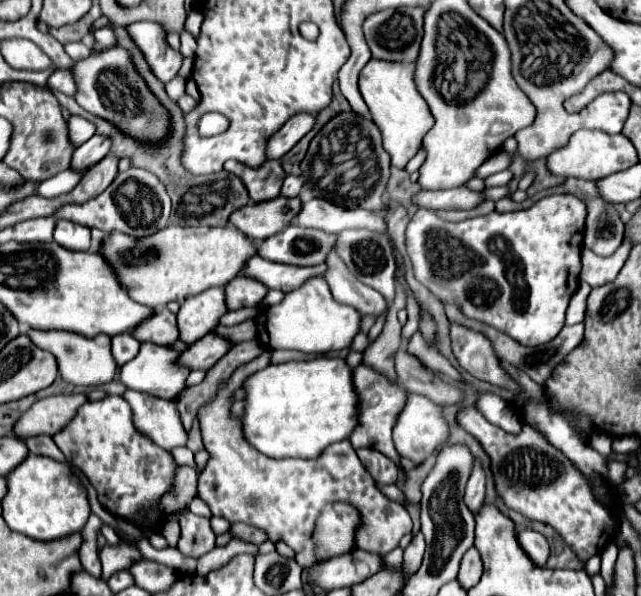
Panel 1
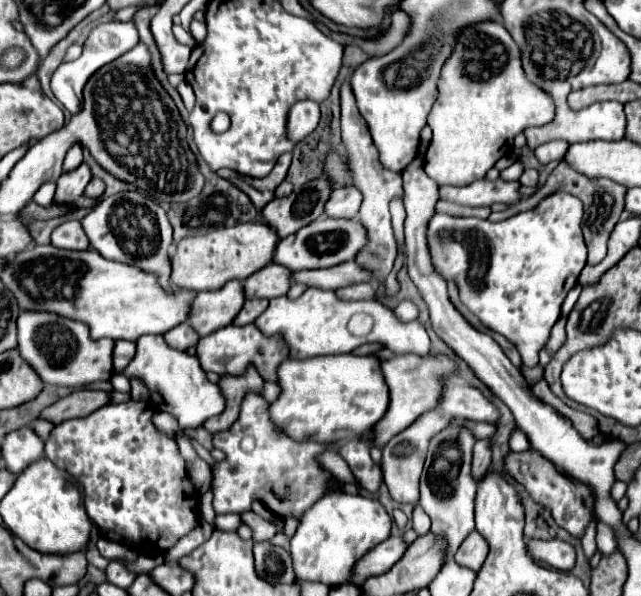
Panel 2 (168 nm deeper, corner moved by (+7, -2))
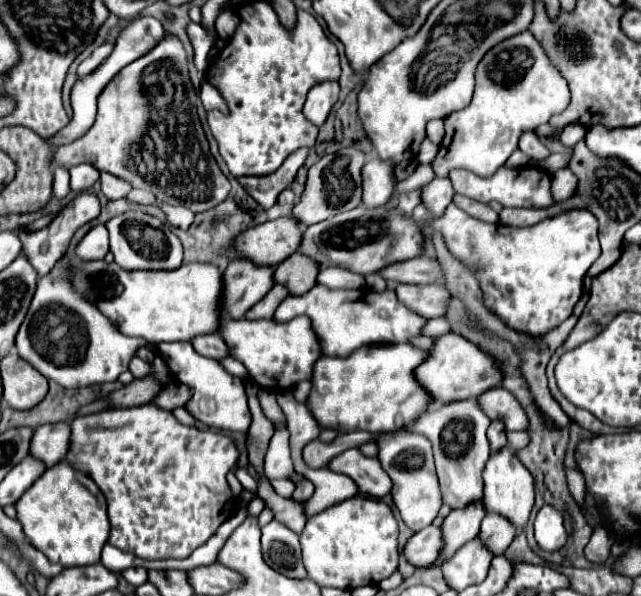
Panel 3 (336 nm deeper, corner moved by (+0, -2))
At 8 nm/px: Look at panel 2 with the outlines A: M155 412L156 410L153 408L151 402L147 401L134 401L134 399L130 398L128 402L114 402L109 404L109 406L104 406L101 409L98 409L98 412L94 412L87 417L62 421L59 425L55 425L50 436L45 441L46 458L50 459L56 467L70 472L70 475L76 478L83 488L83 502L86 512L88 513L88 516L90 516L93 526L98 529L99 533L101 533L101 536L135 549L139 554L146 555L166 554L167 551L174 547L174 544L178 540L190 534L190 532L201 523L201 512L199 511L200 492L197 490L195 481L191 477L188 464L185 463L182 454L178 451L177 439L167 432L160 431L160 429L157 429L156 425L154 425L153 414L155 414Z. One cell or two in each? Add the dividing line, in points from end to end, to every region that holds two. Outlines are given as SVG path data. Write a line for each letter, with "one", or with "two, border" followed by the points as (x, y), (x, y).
A: one

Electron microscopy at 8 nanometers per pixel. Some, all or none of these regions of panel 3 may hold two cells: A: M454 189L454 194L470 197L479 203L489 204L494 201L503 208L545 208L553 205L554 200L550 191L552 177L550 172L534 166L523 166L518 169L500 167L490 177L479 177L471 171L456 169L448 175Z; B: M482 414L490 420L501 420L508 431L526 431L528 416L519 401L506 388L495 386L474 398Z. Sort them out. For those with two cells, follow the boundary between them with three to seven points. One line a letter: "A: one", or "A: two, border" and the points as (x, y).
A: one
B: one

